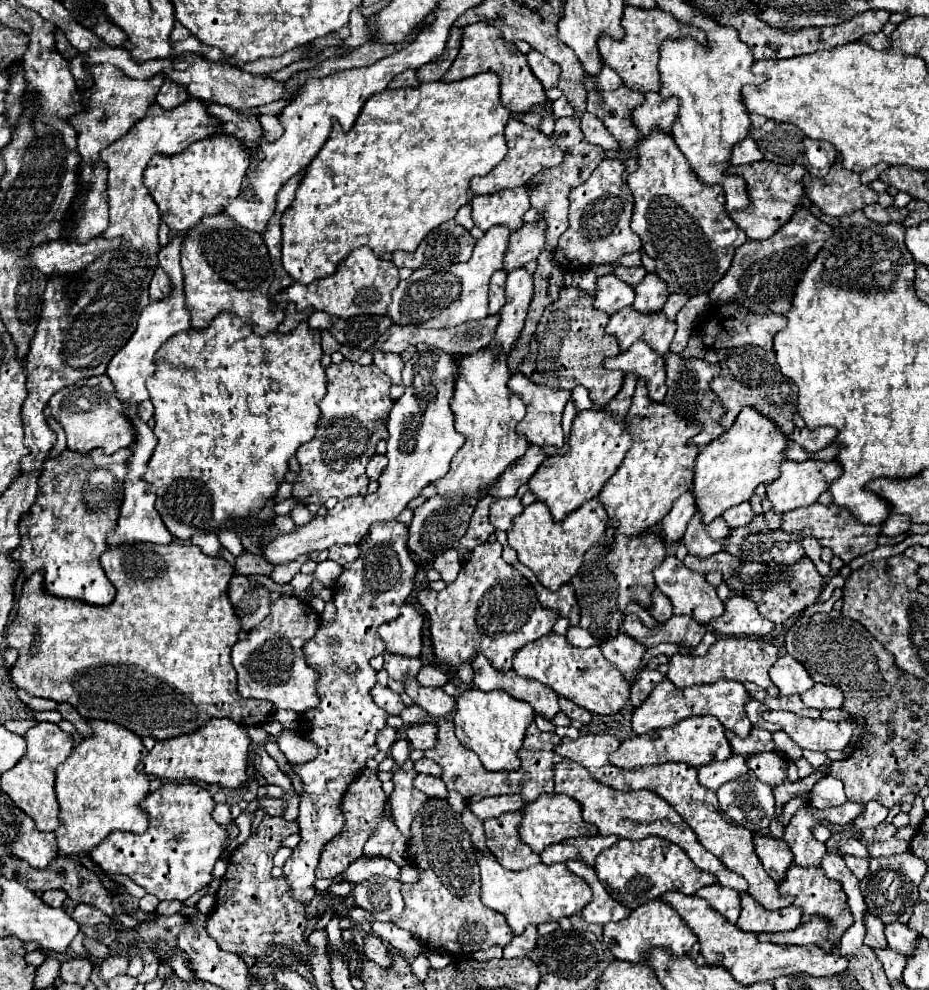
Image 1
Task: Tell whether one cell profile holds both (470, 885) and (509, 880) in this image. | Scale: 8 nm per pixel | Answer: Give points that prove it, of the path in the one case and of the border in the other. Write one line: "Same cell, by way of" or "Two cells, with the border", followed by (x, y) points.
Two cells, with the border (475, 850), (480, 872), (480, 897), (482, 903), (486, 907), (501, 913), (506, 918), (513, 934)

